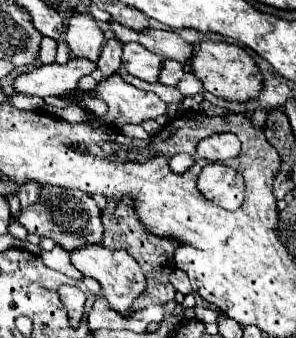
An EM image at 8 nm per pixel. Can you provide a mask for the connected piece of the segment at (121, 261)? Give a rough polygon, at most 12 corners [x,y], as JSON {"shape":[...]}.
{"shape":[[102,244],[72,250],[72,264],[100,282],[120,314],[146,280],[126,250]]}

